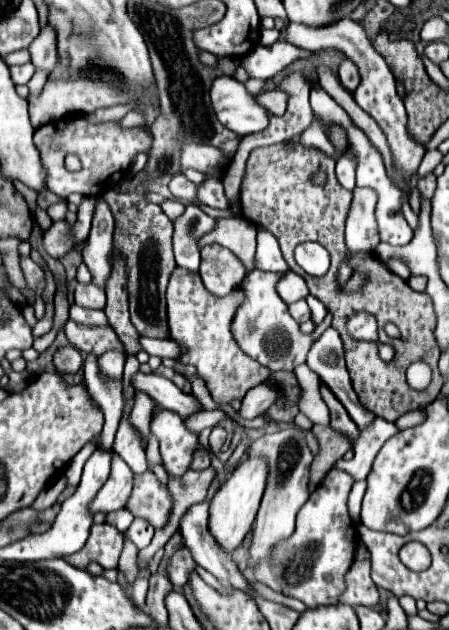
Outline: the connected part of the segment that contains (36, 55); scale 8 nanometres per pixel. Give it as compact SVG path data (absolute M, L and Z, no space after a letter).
M49 24L39 32L37 40L33 40L29 52L35 68L45 68L49 72L53 70L53 66L57 64L57 34L53 32L53 28L49 28Z

